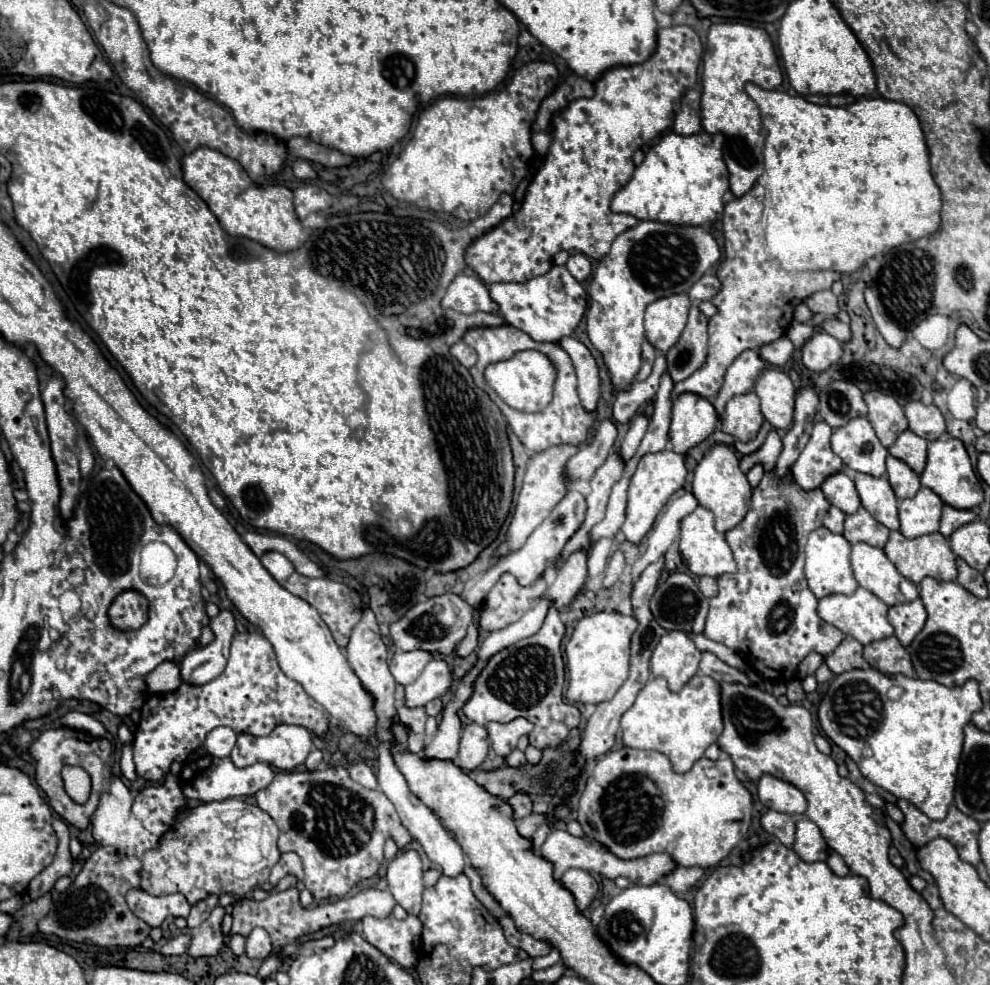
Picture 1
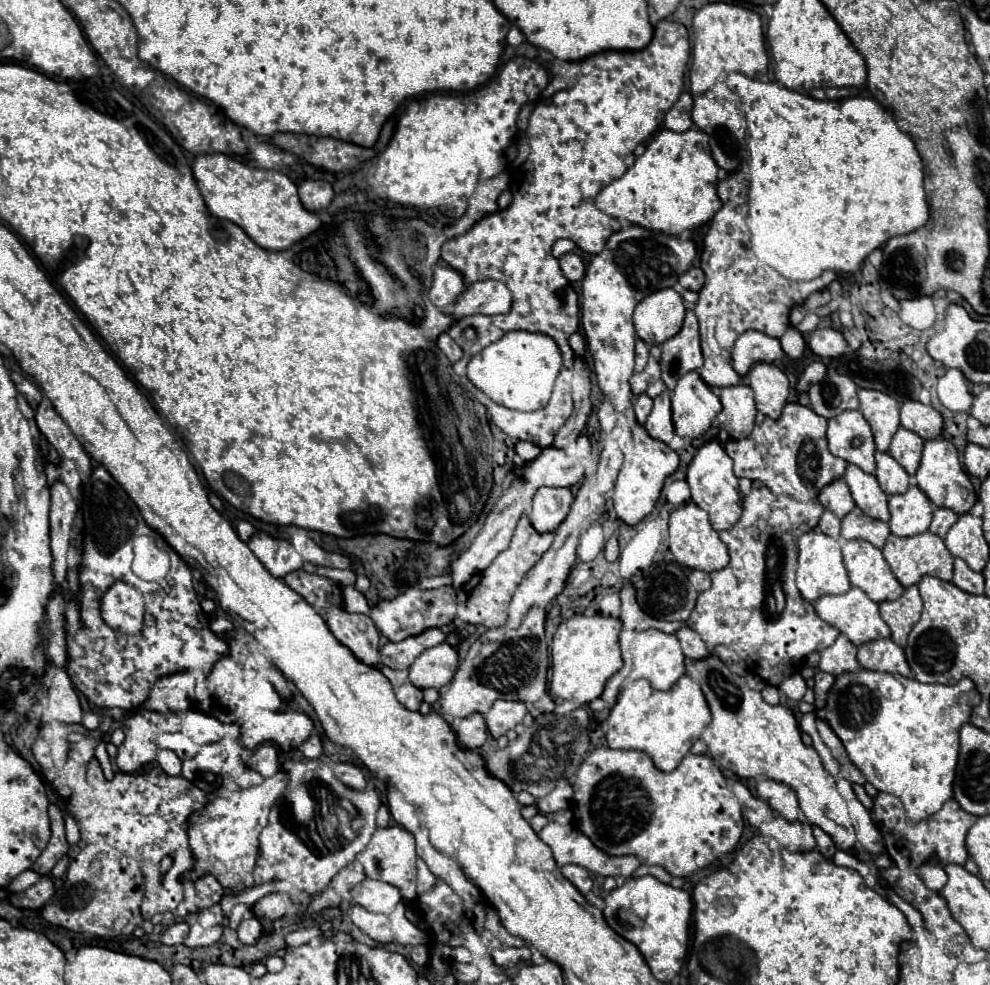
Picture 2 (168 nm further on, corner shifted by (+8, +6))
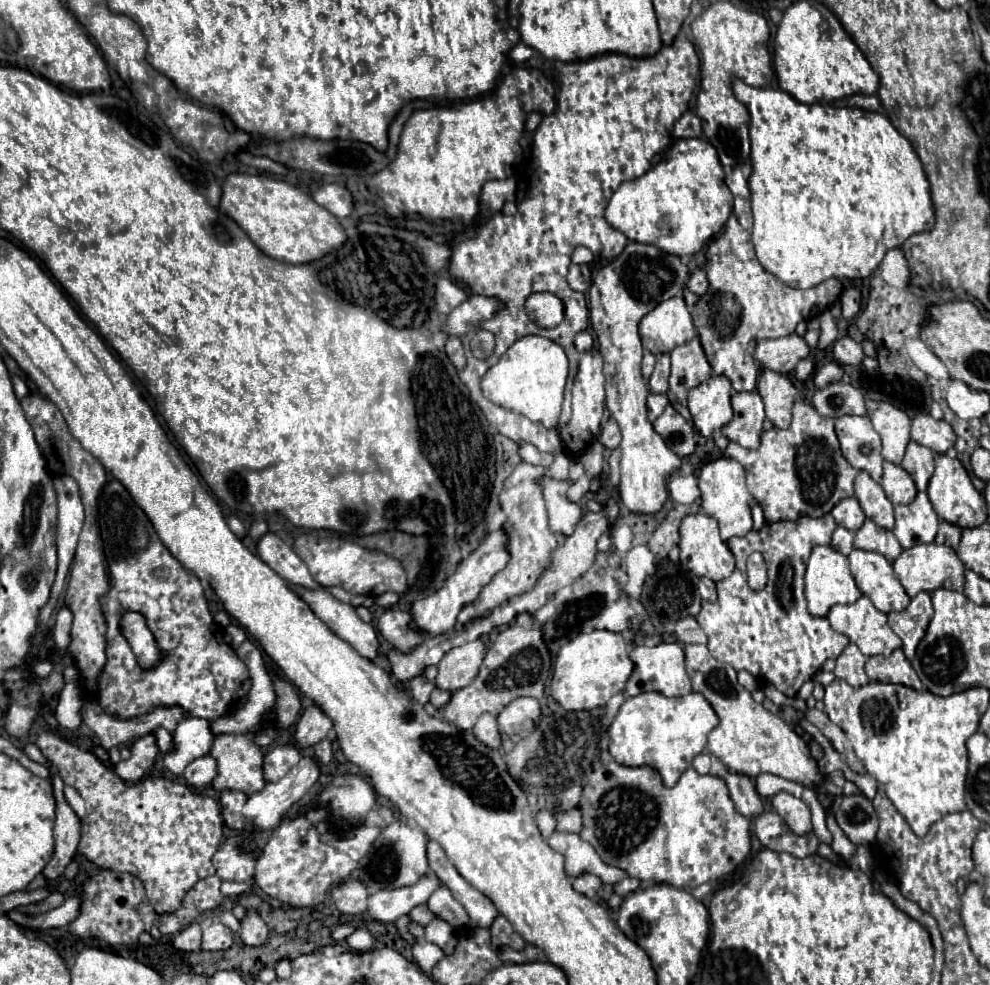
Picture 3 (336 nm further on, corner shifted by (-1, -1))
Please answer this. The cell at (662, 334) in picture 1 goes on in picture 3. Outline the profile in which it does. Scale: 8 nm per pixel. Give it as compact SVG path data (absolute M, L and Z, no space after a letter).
M681 296L661 302L639 322L643 348L651 354L667 354L675 346L691 342L695 334L691 312Z

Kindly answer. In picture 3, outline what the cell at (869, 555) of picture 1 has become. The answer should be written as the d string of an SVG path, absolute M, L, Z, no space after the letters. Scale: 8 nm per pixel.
M855 548L849 554L849 564L859 590L871 598L875 608L879 608L885 614L907 608L909 596L903 590L901 582L893 572L891 562L885 560L885 556L881 556L879 552Z

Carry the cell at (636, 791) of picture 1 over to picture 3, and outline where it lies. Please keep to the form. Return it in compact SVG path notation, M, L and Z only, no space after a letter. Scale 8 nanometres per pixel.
M617 762L603 764L593 770L585 784L579 808L583 812L583 840L603 856L603 862L623 868L629 876L635 876L641 882L655 880L677 888L695 888L733 872L751 850L749 818L735 810L725 780L713 774L699 774L695 768L683 772L679 782L673 788L667 788L661 782L659 772L651 766L633 768Z

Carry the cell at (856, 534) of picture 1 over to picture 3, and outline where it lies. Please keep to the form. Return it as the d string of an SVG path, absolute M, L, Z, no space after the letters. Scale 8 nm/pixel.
M865 520L865 524L855 532L855 548L871 550L883 554L889 562L893 562L901 552L901 544L897 542L895 534L891 530L885 530L877 526L873 520Z

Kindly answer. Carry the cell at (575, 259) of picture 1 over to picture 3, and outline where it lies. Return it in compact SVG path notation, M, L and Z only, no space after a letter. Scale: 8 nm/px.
M571 264L569 266L569 274L567 274L567 282L573 290L577 292L587 292L587 288L591 286L592 272L587 264Z

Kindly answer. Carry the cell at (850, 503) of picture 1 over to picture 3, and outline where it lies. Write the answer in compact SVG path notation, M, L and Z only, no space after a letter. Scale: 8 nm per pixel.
M843 498L843 500L839 500L833 506L831 514L833 514L837 524L843 524L843 528L851 528L853 532L859 530L863 520L865 520L865 514L863 514L857 498Z

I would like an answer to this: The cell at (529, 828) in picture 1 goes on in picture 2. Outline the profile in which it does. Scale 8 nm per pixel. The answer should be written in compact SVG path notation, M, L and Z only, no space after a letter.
M566 783L566 785L558 785L552 793L548 793L546 797L538 799L534 805L528 805L528 807L522 807L522 815L526 819L532 819L534 815L538 813L544 813L544 815L550 815L550 813L556 813L556 811L562 811L568 807L568 801L572 799L572 787Z

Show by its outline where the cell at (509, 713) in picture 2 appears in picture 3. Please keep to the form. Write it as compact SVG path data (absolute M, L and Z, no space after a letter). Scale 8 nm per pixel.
M519 698L507 704L503 712L497 716L499 732L505 736L523 732L531 722L535 722L541 716L539 702L535 698Z

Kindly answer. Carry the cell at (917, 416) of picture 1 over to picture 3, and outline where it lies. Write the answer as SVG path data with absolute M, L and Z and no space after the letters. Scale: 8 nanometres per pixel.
M917 414L911 424L911 440L945 454L955 444L955 432L945 420L935 420L931 414Z

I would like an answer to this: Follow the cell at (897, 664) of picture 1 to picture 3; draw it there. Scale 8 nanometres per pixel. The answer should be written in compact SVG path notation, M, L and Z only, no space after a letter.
M895 650L891 656L871 656L867 658L865 672L869 680L875 682L893 682L893 684L905 684L915 690L921 690L921 680L917 672L913 670L911 662L905 658L903 650Z

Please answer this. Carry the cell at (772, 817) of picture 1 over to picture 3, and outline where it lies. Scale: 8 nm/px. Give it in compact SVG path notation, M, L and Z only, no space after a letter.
M729 772L725 776L725 782L729 788L729 796L735 802L735 808L739 814L743 814L747 818L757 818L765 812L753 778L749 778L745 774L731 774Z

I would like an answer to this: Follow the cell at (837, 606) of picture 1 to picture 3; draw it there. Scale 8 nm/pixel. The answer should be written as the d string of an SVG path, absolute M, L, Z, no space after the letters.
M861 596L855 604L833 606L827 620L833 630L857 644L865 656L889 656L895 648L901 648L901 638L887 624L887 614L879 612L867 596Z

